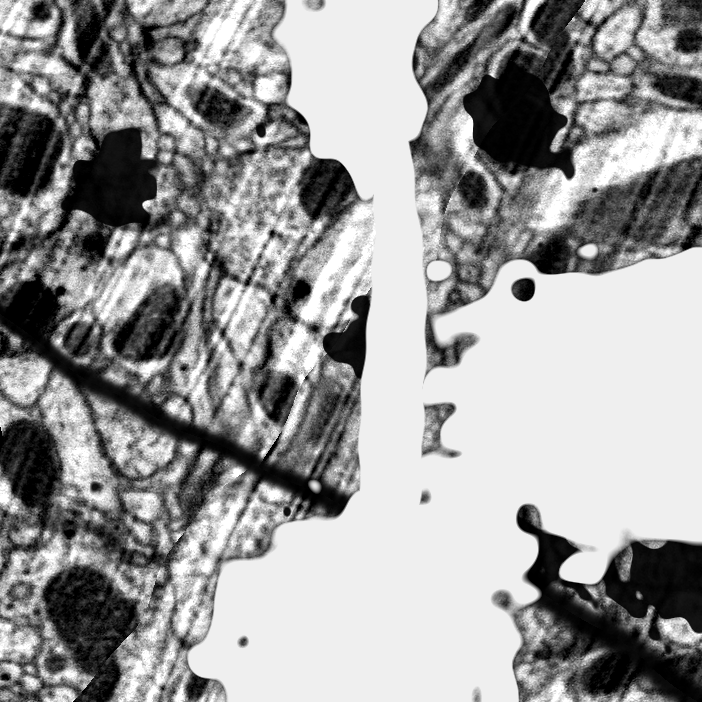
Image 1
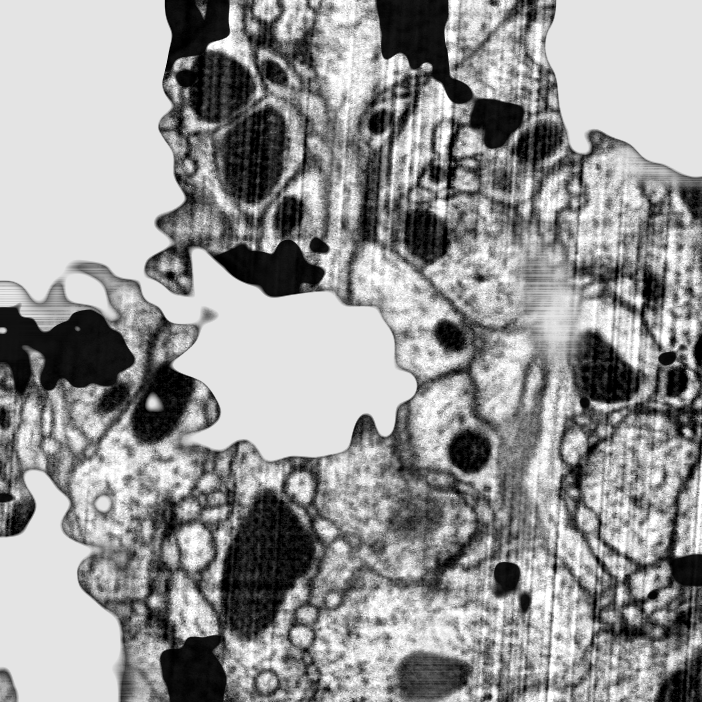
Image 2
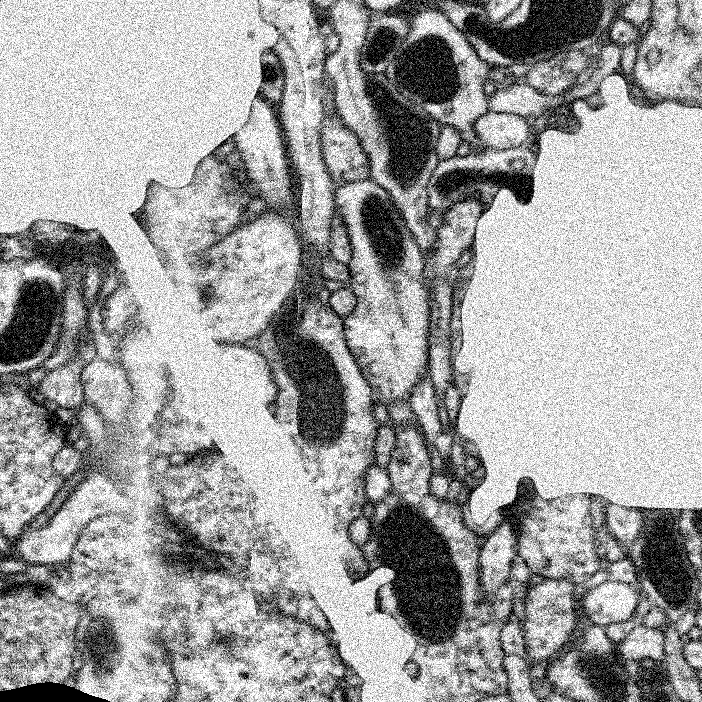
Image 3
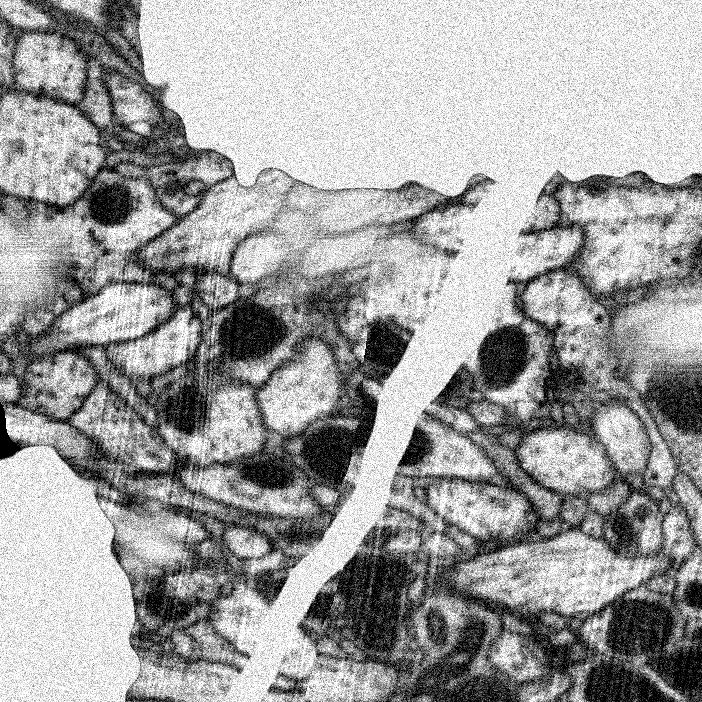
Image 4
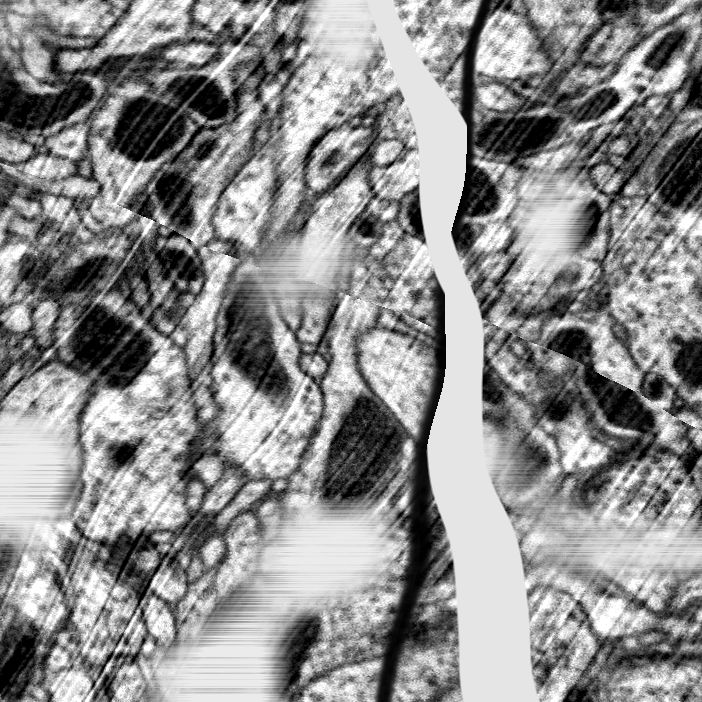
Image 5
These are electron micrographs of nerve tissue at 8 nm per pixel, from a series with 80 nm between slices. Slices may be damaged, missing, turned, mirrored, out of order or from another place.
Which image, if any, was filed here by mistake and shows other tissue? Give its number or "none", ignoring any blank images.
4

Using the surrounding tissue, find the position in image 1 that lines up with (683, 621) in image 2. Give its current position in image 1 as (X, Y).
(105, 545)

